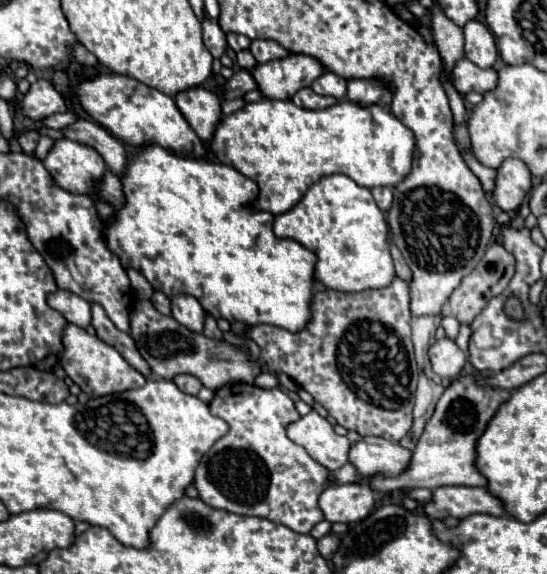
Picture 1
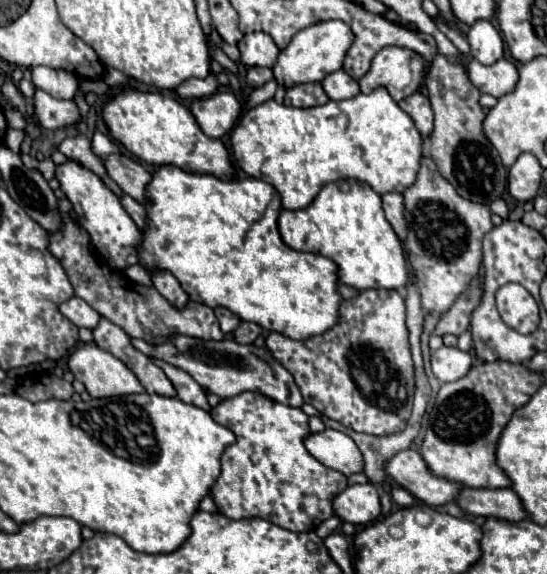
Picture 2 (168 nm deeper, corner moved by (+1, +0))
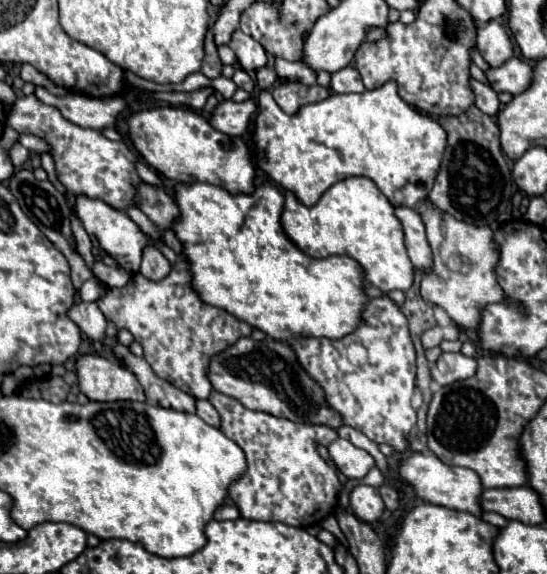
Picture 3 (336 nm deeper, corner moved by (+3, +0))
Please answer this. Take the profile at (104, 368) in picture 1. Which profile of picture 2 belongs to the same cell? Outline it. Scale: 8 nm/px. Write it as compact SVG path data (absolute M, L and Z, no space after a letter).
M81 344L69 356L69 368L85 384L91 398L111 398L145 392L137 376L97 344Z

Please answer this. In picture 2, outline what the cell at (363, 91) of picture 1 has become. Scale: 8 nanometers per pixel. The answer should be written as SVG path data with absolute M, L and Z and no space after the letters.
M387 46L371 62L369 72L359 80L361 92L369 94L375 88L387 88L395 102L415 94L425 86L427 64L425 58L409 48Z

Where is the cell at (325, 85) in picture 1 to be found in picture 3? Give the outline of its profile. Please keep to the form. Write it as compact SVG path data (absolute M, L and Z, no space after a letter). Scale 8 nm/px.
M347 66L335 74L331 74L331 90L337 94L349 94L349 92L363 92L363 82L359 80L359 72L353 66Z

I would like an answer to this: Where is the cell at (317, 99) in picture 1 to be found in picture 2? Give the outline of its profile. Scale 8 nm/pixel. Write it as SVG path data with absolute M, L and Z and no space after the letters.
M311 82L311 84L297 84L287 88L285 94L285 106L295 106L295 108L311 108L317 104L325 104L329 100L329 96L325 94L323 86L319 82Z

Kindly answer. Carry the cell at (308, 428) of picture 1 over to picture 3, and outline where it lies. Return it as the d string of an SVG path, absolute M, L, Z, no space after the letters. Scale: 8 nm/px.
M345 438L333 440L329 446L329 456L335 462L335 466L353 480L361 480L367 476L367 472L375 466L375 460L361 448L353 446Z

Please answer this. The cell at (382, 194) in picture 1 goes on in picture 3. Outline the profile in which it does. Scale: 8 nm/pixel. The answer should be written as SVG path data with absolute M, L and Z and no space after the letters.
M395 206L395 216L399 218L403 232L405 232L405 248L409 252L409 258L417 270L429 270L431 268L431 248L425 240L425 228L421 222L421 216L413 208Z

